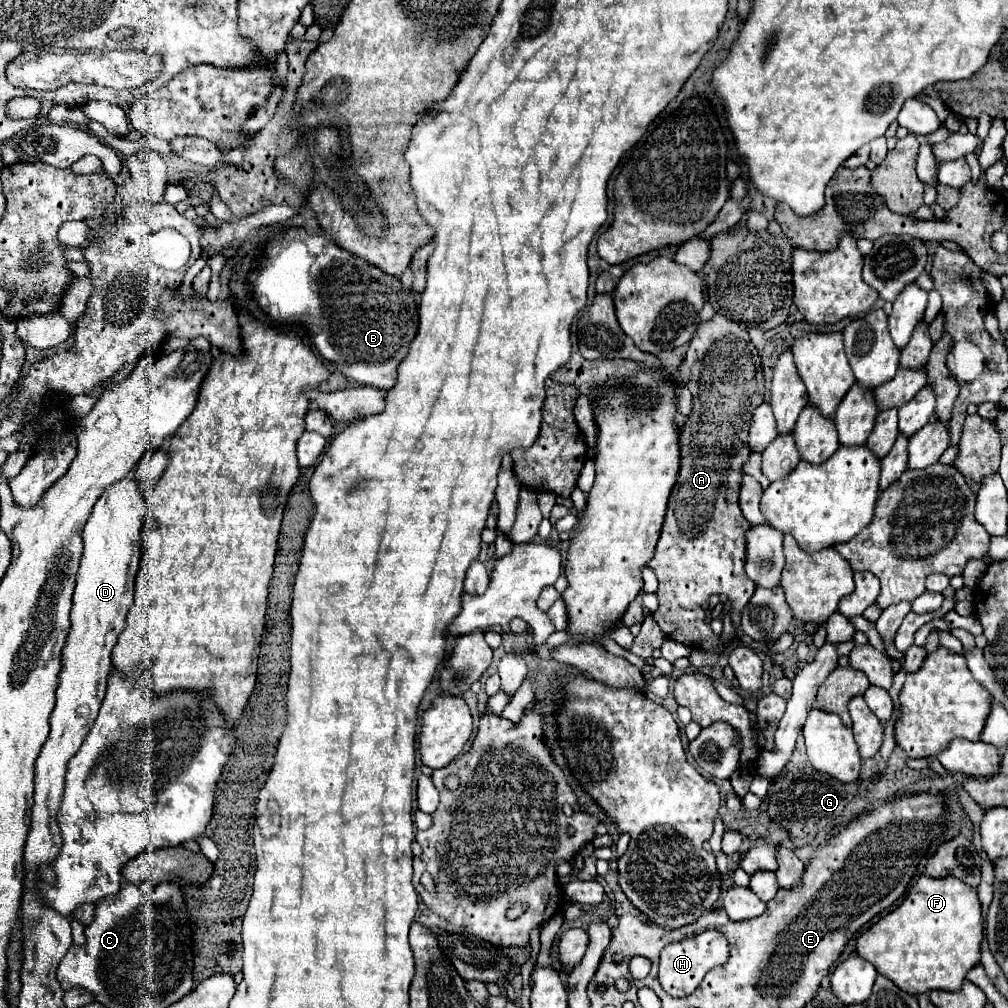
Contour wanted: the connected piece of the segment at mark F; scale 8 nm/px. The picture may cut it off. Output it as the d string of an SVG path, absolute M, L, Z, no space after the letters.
M920 875L918 881L908 889L902 905L880 917L868 931L864 931L856 939L856 953L870 961L878 973L912 995L920 995L930 989L958 991L964 983L966 973L980 963L980 947L984 939L982 929L982 905L976 889L972 889L958 877Z

